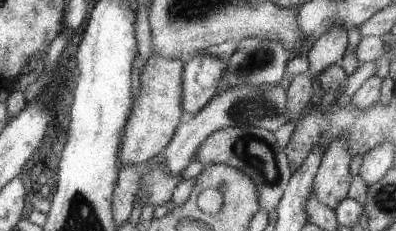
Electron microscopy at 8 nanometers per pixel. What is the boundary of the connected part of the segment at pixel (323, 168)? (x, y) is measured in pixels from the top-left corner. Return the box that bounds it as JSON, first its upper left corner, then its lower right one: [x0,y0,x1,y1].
[312,139,350,209]

